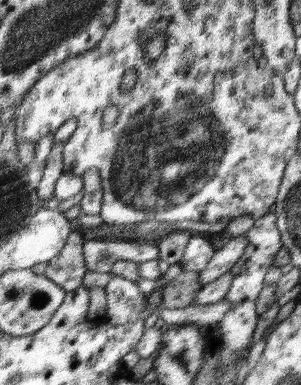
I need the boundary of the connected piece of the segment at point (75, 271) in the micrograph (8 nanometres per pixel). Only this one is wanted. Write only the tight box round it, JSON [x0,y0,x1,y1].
[43,217,87,292]

